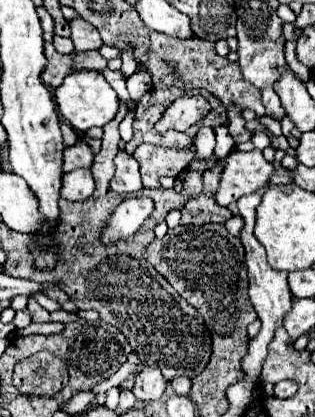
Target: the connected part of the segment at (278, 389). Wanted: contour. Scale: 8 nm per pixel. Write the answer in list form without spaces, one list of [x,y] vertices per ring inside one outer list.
[[[280,381],[274,385],[274,397],[286,399],[286,397],[296,395],[296,391],[298,391],[298,383],[294,383],[294,381]]]

